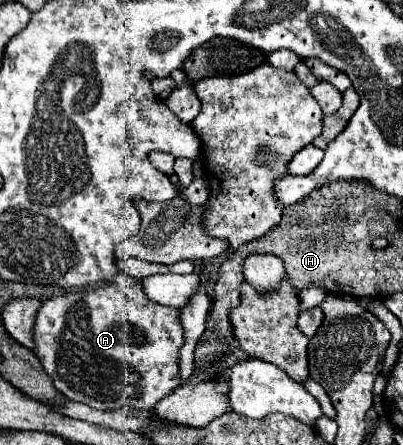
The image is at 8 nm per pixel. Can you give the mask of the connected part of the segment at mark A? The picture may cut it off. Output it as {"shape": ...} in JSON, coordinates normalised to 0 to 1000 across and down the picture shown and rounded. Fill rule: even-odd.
{"shape":[[[293,611],[283,629],[238,652],[164,656],[109,674],[84,719],[79,764],[79,791],[99,809],[109,836],[129,849],[134,872],[159,894],[218,908],[238,921],[298,921],[298,903],[303,912],[328,917],[382,917],[397,894],[447,863],[437,858],[437,804],[457,760],[442,724],[442,697],[377,679],[347,629],[308,611]]]}

